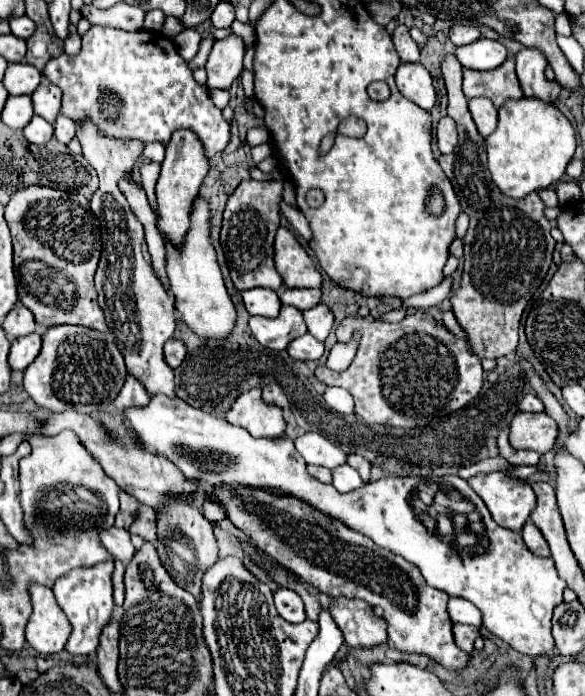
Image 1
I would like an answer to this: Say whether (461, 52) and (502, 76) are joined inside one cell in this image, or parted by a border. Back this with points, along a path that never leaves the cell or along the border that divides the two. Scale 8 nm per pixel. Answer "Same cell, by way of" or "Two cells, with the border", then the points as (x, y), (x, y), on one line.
Two cells, with the border (463, 69), (477, 71), (493, 70), (494, 68), (501, 66), (502, 62), (506, 61), (508, 55)

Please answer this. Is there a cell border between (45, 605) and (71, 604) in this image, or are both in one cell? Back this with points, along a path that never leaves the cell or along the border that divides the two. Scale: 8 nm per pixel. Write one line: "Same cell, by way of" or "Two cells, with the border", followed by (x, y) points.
Two cells, with the border (52, 589), (58, 606), (64, 611), (71, 624), (71, 634), (66, 642), (65, 649)

